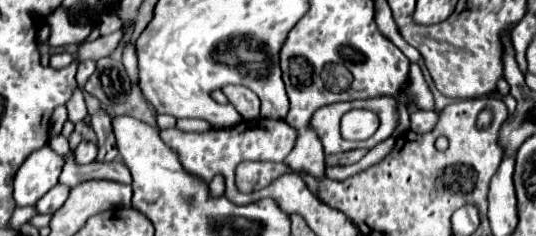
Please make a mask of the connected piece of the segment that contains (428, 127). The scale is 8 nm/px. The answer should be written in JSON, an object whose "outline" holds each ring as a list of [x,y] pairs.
{"outline":[[[419,109],[419,113],[411,113],[411,131],[415,131],[415,133],[433,131],[435,123],[437,123],[437,111]]]}

